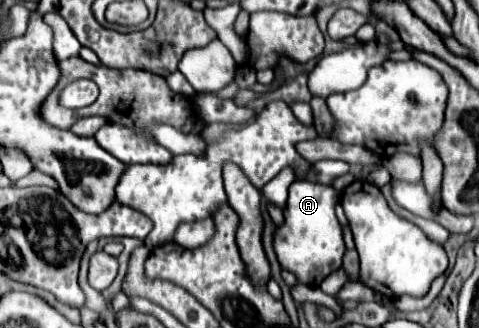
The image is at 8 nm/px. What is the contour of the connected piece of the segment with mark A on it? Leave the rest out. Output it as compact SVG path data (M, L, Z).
M294 181L288 189L288 203L284 209L284 225L274 233L274 251L282 269L292 271L304 285L320 285L334 269L342 267L346 253L342 227L336 219L336 205L342 193L312 181Z

